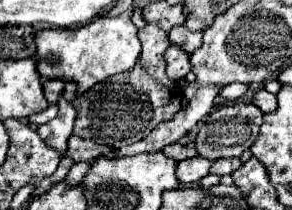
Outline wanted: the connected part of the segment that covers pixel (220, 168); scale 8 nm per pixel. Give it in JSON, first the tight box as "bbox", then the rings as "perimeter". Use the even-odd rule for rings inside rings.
{"bbox":[211,159,241,175],"perimeter":[[[219,159],[211,165],[211,173],[213,175],[229,175],[233,173],[237,167],[241,167],[241,161],[239,159]]]}

